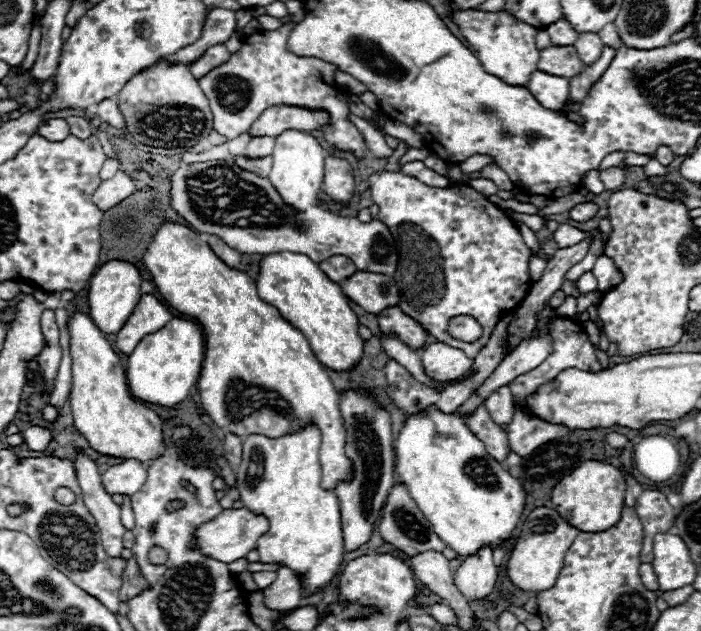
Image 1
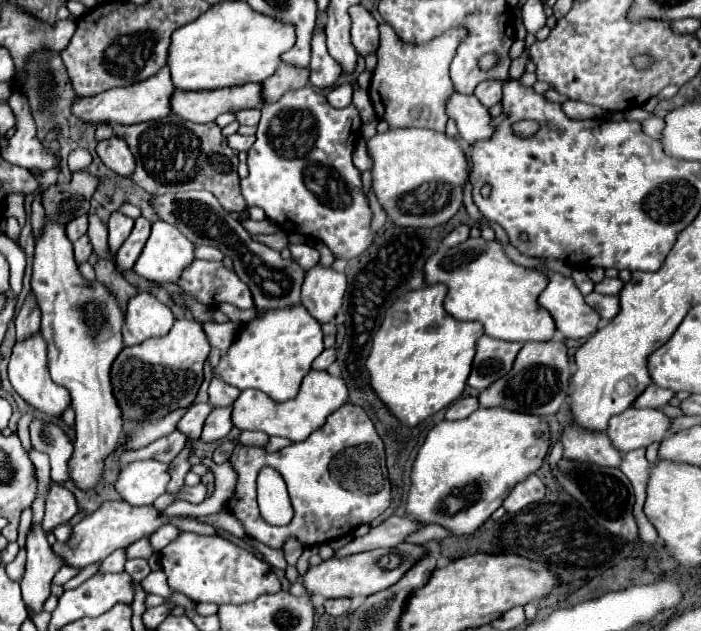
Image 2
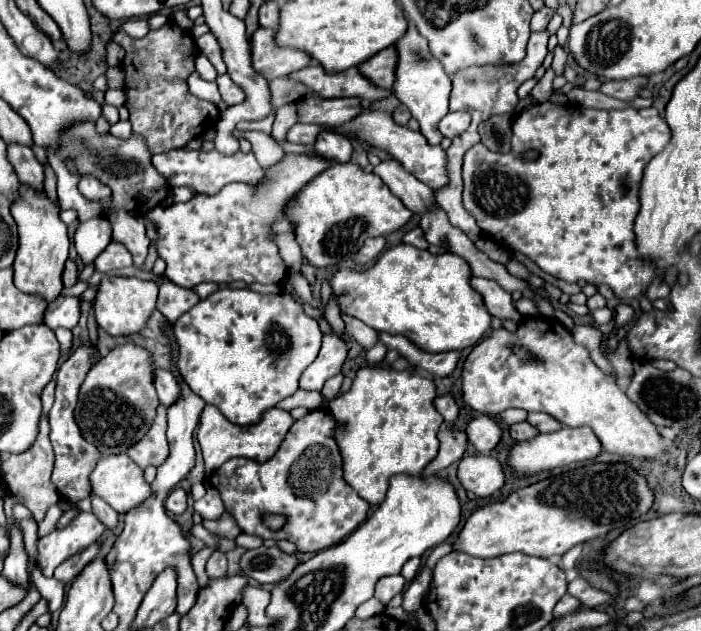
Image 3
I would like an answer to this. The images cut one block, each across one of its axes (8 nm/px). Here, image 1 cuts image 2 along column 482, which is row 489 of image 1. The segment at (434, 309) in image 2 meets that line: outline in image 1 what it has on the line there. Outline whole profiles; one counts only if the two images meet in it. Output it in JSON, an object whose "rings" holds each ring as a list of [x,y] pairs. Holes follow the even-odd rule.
{"rings":[[[164,220],[156,238],[144,252],[144,266],[156,284],[162,300],[176,312],[198,318],[202,328],[206,348],[202,372],[198,378],[200,402],[210,418],[226,428],[232,434],[246,438],[248,434],[268,434],[268,438],[278,438],[280,434],[296,432],[294,426],[300,426],[308,420],[314,420],[322,430],[322,446],[320,446],[320,462],[322,462],[322,486],[326,490],[334,490],[340,480],[348,480],[352,476],[352,464],[344,456],[344,438],[346,430],[340,422],[338,410],[338,392],[324,370],[324,366],[314,356],[306,336],[286,322],[276,308],[264,304],[256,294],[254,280],[244,272],[226,266],[212,248],[200,240],[200,234],[188,228],[186,224]]]}

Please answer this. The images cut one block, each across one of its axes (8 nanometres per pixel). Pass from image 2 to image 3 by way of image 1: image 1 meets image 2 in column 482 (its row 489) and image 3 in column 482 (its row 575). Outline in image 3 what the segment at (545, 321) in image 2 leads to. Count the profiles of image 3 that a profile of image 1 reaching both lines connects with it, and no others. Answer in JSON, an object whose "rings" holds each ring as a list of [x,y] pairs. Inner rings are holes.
{"rings":[[[398,244],[386,250],[366,270],[338,270],[330,284],[340,310],[356,316],[374,330],[400,334],[424,352],[464,350],[480,342],[490,328],[490,312],[470,286],[472,270],[462,256],[430,254],[416,246]]]}

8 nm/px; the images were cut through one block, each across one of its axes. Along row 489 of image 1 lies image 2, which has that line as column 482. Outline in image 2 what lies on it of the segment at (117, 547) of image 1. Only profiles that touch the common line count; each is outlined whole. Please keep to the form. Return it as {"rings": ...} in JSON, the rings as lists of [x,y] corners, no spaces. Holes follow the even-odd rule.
{"rings":[[[484,80],[476,86],[474,90],[474,96],[486,106],[486,108],[492,108],[496,102],[502,100],[502,86],[504,86],[504,80]]]}

